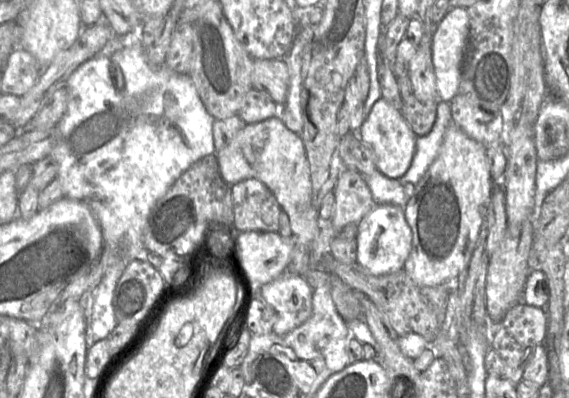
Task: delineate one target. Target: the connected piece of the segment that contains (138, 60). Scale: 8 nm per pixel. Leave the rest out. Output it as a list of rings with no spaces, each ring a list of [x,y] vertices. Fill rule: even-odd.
[[[125,35],[125,37],[127,38],[127,44],[122,49],[115,52],[111,57],[108,57],[104,53],[100,53],[88,59],[83,62],[66,81],[65,86],[69,93],[67,110],[55,127],[57,131],[57,141],[49,154],[58,164],[56,179],[61,183],[64,192],[63,197],[87,204],[95,215],[103,233],[104,247],[100,256],[100,261],[103,266],[103,275],[100,283],[93,290],[94,304],[92,313],[92,332],[95,342],[107,338],[118,323],[112,302],[114,290],[128,264],[133,260],[139,260],[140,254],[144,250],[147,250],[144,246],[143,237],[149,216],[154,206],[185,171],[200,159],[215,154],[216,152],[213,139],[213,124],[215,118],[206,110],[192,79],[188,74],[179,74],[169,69],[166,65],[160,68],[152,67],[147,60],[145,52],[139,42],[139,38],[135,38],[134,35]],[[111,60],[120,66],[124,75],[125,87],[123,91],[117,90],[112,82],[110,74]]]

